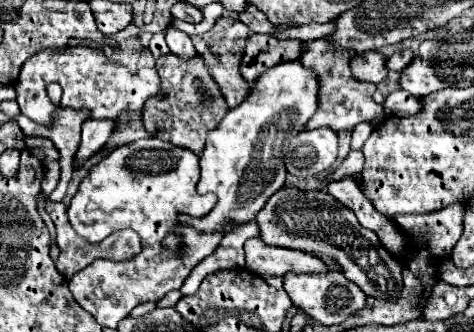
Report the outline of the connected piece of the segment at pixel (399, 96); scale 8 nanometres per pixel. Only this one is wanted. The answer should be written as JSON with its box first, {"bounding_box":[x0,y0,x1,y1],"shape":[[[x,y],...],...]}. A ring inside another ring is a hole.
{"bounding_box":[384,89,420,117],"shape":[[[398,89],[398,91],[392,91],[392,93],[386,97],[384,109],[386,109],[386,115],[410,117],[410,115],[418,113],[420,101],[418,101],[416,97],[412,97],[410,93],[404,93],[402,89]]]}

